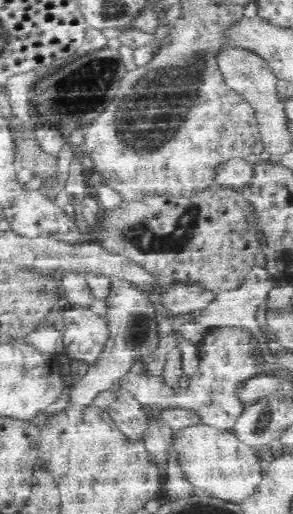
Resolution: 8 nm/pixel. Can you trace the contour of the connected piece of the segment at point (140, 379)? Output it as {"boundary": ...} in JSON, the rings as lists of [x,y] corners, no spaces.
{"boundary":[[[212,328],[208,330],[198,346],[199,367],[189,378],[188,387],[179,387],[172,390],[165,386],[161,376],[153,376],[139,373],[126,373],[116,382],[116,386],[128,390],[132,396],[142,405],[162,405],[164,408],[176,407],[192,409],[203,418],[204,423],[213,428],[223,431],[232,431],[244,408],[242,403],[235,397],[235,390],[238,385],[247,378],[255,377],[258,374],[270,373],[265,368],[263,371],[258,367],[258,362],[254,357],[254,345],[252,345],[252,335],[241,328]]]}

